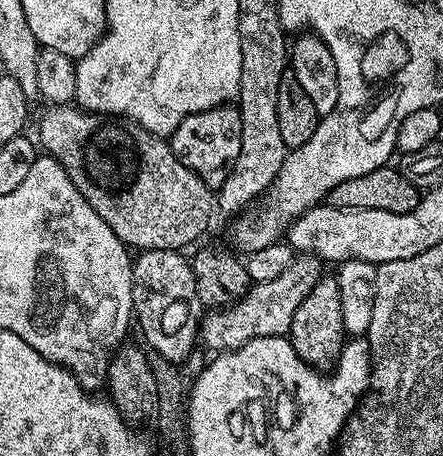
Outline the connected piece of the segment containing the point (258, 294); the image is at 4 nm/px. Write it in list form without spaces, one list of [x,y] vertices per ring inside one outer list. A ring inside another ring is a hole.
[[[312,254],[296,255],[289,270],[284,270],[273,282],[264,284],[252,283],[238,297],[235,305],[211,310],[201,320],[201,344],[212,353],[231,352],[234,348],[245,346],[253,338],[269,338],[270,336],[287,336],[291,331],[291,319],[297,314],[297,306],[305,302],[305,294],[313,290],[313,286],[321,278],[321,261]]]

